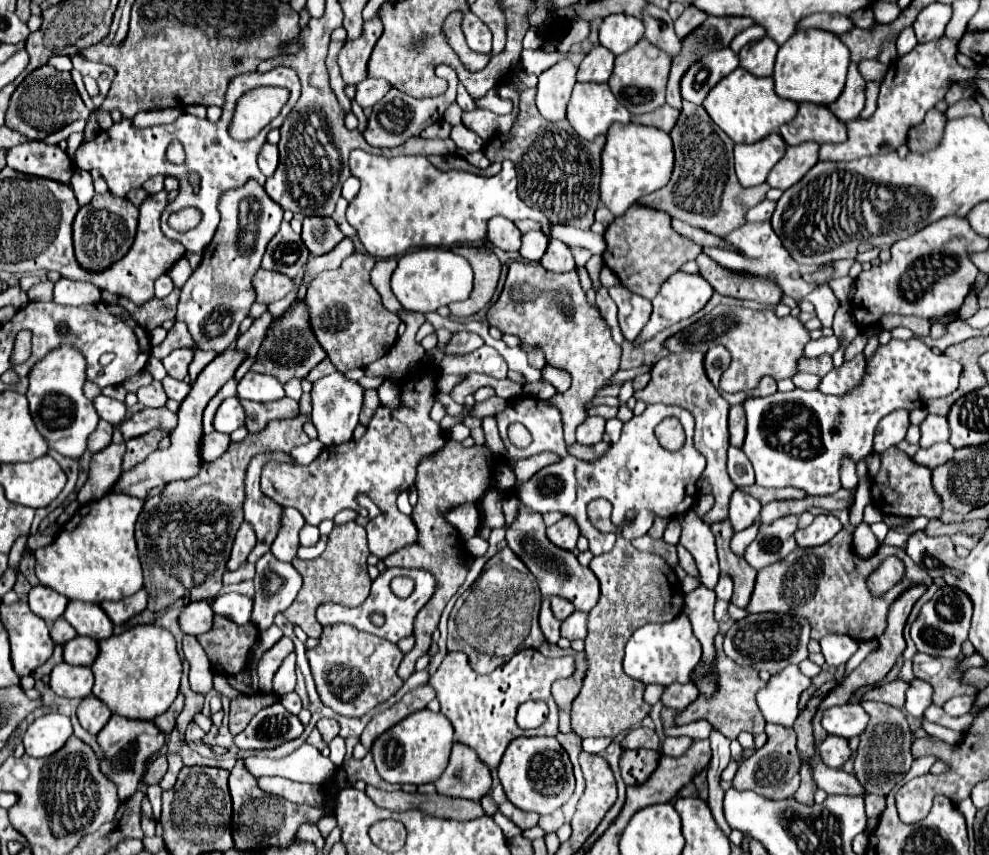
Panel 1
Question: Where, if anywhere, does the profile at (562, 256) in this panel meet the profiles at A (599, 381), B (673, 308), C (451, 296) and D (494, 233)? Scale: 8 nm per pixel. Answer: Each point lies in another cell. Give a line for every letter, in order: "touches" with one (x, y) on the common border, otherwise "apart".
A: touches (554, 270)
B: apart
C: apart
D: apart

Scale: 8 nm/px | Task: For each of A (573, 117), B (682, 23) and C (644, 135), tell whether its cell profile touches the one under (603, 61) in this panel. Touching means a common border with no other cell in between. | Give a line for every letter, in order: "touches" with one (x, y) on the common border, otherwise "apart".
A: touches (592, 81)
B: apart
C: apart

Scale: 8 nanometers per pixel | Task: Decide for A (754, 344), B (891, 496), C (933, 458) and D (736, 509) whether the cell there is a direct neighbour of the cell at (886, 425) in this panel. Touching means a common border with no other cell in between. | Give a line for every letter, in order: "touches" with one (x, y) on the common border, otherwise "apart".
A: apart
B: touches (888, 447)
C: apart
D: apart

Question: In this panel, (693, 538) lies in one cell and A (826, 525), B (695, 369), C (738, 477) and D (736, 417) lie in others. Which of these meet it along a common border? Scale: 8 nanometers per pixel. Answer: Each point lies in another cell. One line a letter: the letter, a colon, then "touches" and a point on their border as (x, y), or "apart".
A: apart
B: touches (705, 522)
C: apart
D: apart

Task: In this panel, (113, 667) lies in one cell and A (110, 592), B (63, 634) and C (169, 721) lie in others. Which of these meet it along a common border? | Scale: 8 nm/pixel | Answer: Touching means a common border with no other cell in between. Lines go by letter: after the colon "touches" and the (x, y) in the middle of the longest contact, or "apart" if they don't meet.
A: apart
B: apart
C: touches (168, 707)

